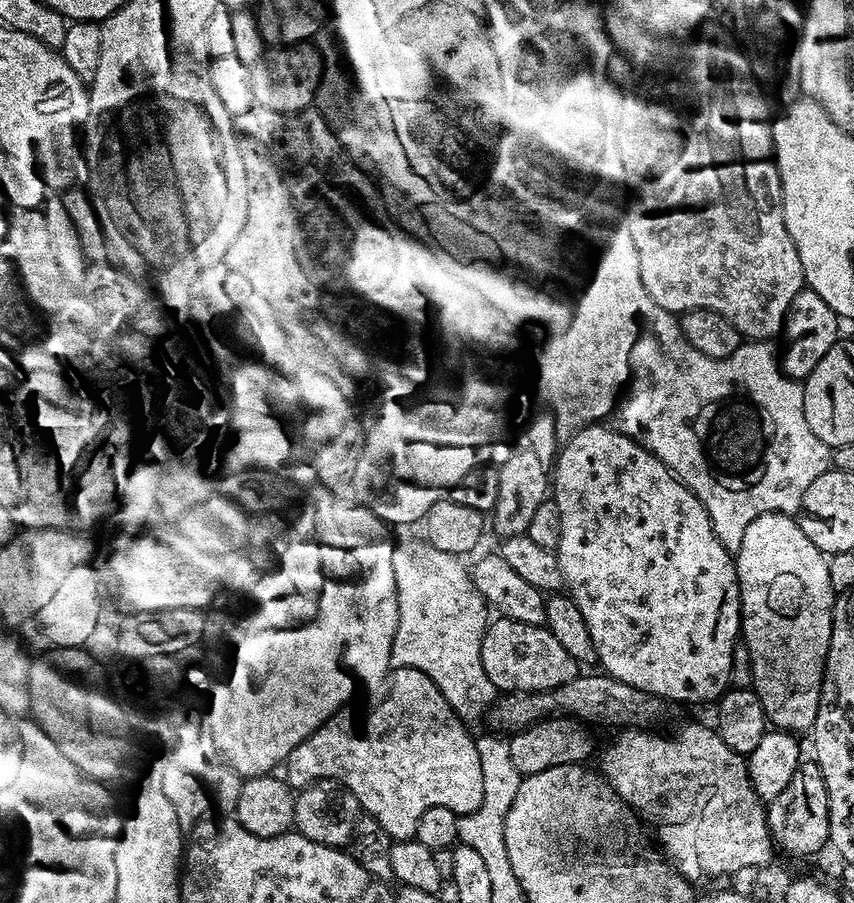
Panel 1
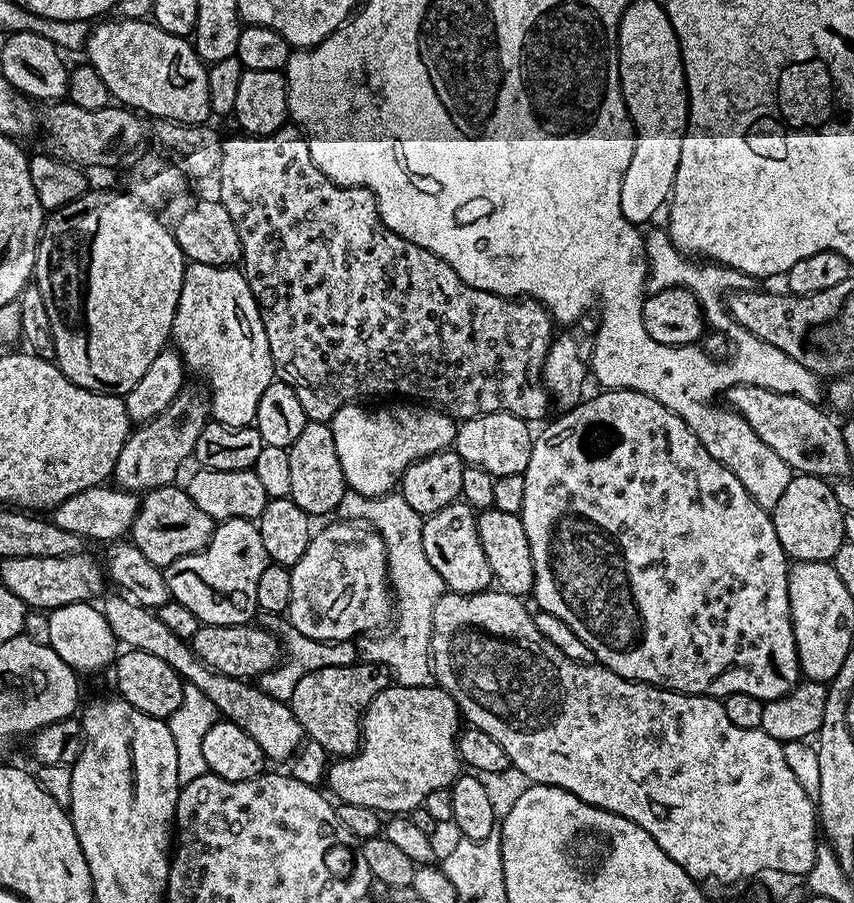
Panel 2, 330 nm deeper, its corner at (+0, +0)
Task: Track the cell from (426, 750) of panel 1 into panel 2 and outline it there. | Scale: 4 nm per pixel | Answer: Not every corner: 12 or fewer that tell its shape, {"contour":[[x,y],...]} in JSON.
{"contour":[[380,664],[319,668],[290,703],[333,757],[360,751],[361,717],[389,687]]}

